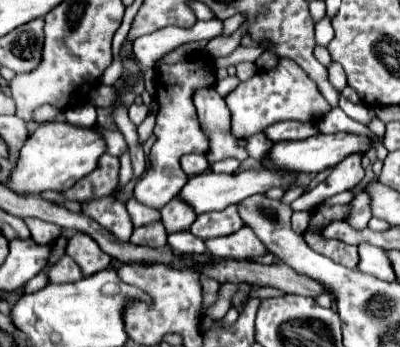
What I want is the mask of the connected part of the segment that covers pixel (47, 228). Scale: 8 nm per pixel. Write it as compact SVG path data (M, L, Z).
M24 219L26 227L30 229L32 233L32 239L40 245L46 245L46 243L52 243L60 237L60 231L62 227L60 225L54 225L54 223L46 223L46 221L40 221L40 219Z

